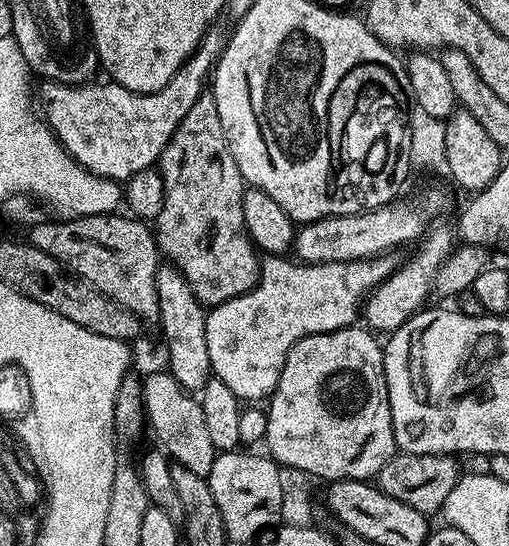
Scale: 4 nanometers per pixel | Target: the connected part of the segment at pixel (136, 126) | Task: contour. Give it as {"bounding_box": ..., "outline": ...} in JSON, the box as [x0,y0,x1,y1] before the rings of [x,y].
{"bounding_box":[38,27,226,183],"outline":[[[219,27],[207,29],[196,48],[184,61],[184,66],[156,93],[132,93],[115,83],[96,85],[81,83],[63,85],[57,81],[44,81],[38,89],[38,109],[42,120],[61,147],[83,169],[99,177],[126,183],[138,171],[153,168],[159,162],[160,152],[174,135],[178,123],[190,111],[220,59],[226,44],[226,33]]]}

